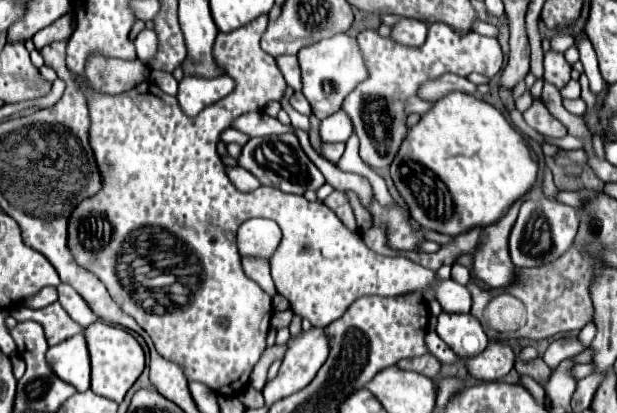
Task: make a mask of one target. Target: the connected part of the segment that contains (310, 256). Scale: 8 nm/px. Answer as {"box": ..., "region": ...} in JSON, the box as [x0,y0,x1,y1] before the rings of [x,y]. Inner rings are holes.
{"box":[67,16,471,396],"region":[[[259,16],[257,20],[249,22],[245,28],[233,30],[233,32],[229,32],[229,34],[223,34],[223,32],[221,32],[221,34],[217,36],[215,46],[213,46],[213,58],[215,58],[217,66],[219,66],[227,76],[233,78],[235,88],[233,88],[231,94],[227,94],[227,96],[221,98],[219,102],[207,106],[205,110],[201,110],[201,112],[199,112],[197,116],[193,116],[193,118],[187,116],[187,114],[181,110],[181,106],[179,106],[179,102],[177,102],[175,96],[169,96],[169,94],[161,92],[155,84],[151,84],[151,82],[147,82],[147,80],[141,82],[137,88],[133,88],[133,90],[127,92],[127,94],[105,94],[105,92],[93,90],[93,88],[85,82],[85,78],[81,78],[81,82],[79,82],[79,88],[83,90],[83,94],[85,94],[85,98],[87,98],[87,104],[89,104],[89,116],[91,116],[89,142],[91,142],[91,148],[93,148],[93,154],[95,154],[95,160],[97,160],[97,168],[99,168],[99,174],[101,174],[101,190],[99,190],[95,196],[85,198],[81,204],[77,204],[77,206],[73,208],[73,212],[71,212],[69,220],[67,220],[67,246],[69,246],[69,252],[73,254],[73,258],[75,258],[75,262],[77,262],[79,266],[91,270],[91,272],[107,286],[111,298],[121,306],[121,310],[127,312],[129,316],[133,316],[133,318],[139,322],[139,326],[151,336],[151,340],[153,340],[157,352],[161,352],[161,356],[165,356],[167,360],[173,360],[173,362],[181,364],[181,368],[185,370],[187,380],[199,380],[199,382],[207,384],[213,392],[223,394],[223,396],[235,396],[235,394],[239,394],[239,392],[241,392],[241,386],[245,386],[245,384],[249,382],[249,376],[251,376],[255,364],[259,362],[259,358],[263,356],[263,352],[265,352],[265,348],[267,348],[267,342],[265,342],[265,340],[267,340],[271,316],[273,314],[272,297],[267,294],[265,290],[261,290],[261,286],[257,286],[257,282],[249,280],[249,278],[245,276],[243,268],[241,268],[241,256],[239,256],[239,250],[237,250],[237,228],[239,228],[239,224],[245,222],[247,218],[255,218],[255,216],[259,216],[259,218],[271,218],[271,220],[275,220],[275,222],[279,224],[279,228],[283,230],[283,240],[279,242],[277,252],[271,256],[273,282],[275,282],[277,292],[281,292],[285,298],[289,298],[293,312],[295,312],[297,316],[301,316],[301,318],[307,318],[313,326],[329,326],[331,322],[339,320],[339,318],[347,312],[347,308],[349,308],[357,298],[361,298],[361,296],[403,296],[403,294],[411,294],[411,292],[425,294],[427,290],[433,290],[433,294],[435,294],[435,298],[437,298],[441,306],[443,306],[443,310],[447,310],[447,312],[469,312],[469,310],[471,310],[471,294],[469,294],[467,286],[461,286],[461,284],[453,282],[451,278],[449,278],[449,280],[439,280],[435,270],[423,268],[421,264],[415,264],[415,262],[411,262],[411,260],[407,260],[407,258],[403,258],[403,256],[393,256],[393,258],[389,258],[389,256],[381,256],[381,254],[371,252],[371,250],[365,246],[365,242],[361,240],[361,234],[349,230],[323,202],[319,202],[319,200],[309,202],[305,196],[285,194],[285,192],[281,192],[281,190],[277,190],[277,188],[269,188],[269,186],[261,186],[261,188],[257,188],[257,190],[253,190],[253,192],[241,192],[241,190],[237,190],[237,188],[233,186],[233,182],[229,180],[229,176],[227,176],[227,172],[225,172],[225,164],[221,162],[221,156],[219,156],[219,152],[217,152],[217,144],[221,142],[221,132],[223,132],[225,128],[233,126],[235,118],[239,118],[241,114],[251,112],[251,110],[263,110],[263,108],[267,106],[267,102],[271,102],[271,100],[281,100],[281,98],[285,96],[285,90],[287,90],[287,82],[283,80],[283,74],[281,74],[275,58],[269,56],[269,54],[265,54],[265,52],[261,50],[261,46],[259,46],[259,40],[261,40],[261,36],[263,36],[265,30],[267,30],[267,16]],[[165,230],[167,230],[169,234],[173,234],[175,238],[179,238],[187,248],[167,248],[167,250],[165,250]],[[147,274],[149,274],[149,276],[169,274],[169,276],[173,276],[173,278],[177,280],[177,284],[171,284],[171,286],[165,286],[165,284],[163,284],[163,286],[161,286],[161,284],[157,284],[157,286],[151,286],[151,284],[149,284],[149,286],[143,286],[141,282],[137,284],[135,278],[137,278],[137,276],[147,276]],[[193,278],[195,278],[195,282],[197,282],[197,290],[195,290],[195,292],[191,292],[191,280],[193,280]]]}

